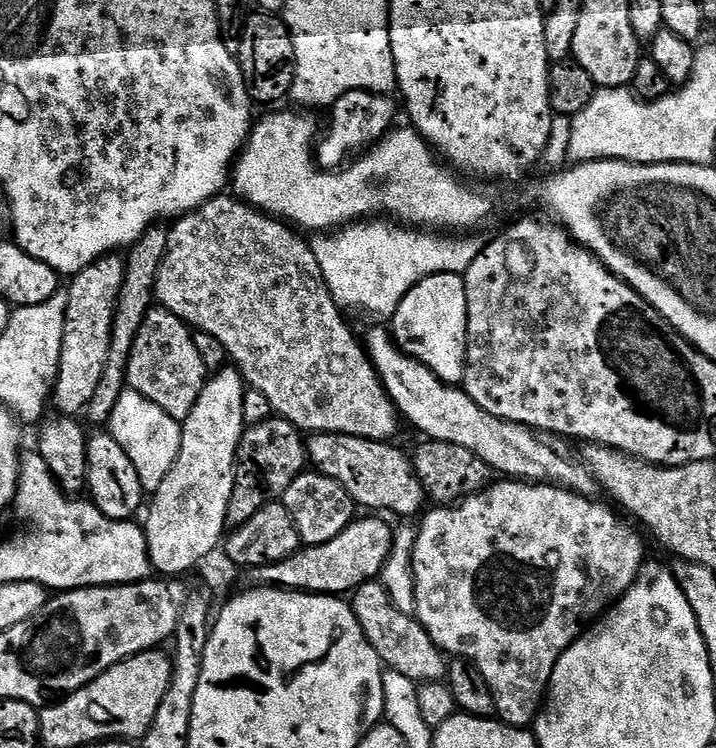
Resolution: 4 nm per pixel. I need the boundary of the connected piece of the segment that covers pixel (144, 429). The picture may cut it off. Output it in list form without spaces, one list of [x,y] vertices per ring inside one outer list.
[[[126,390],[118,398],[118,406],[114,406],[110,431],[114,442],[118,442],[118,446],[126,450],[130,462],[134,462],[134,470],[138,470],[138,478],[142,482],[145,493],[156,492],[158,486],[162,486],[162,478],[170,474],[178,458],[178,450],[182,446],[181,421],[170,418],[166,410],[154,406],[154,402],[142,398],[142,394]]]

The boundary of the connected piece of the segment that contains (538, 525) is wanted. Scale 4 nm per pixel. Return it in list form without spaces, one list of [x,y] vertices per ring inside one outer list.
[[[500,478],[497,481],[497,484],[496,481],[489,483],[487,488],[483,488],[481,492],[475,492],[473,496],[465,496],[455,506],[433,507],[431,509],[433,512],[419,521],[421,524],[418,524],[412,551],[412,573],[416,587],[414,615],[441,652],[452,658],[470,660],[474,666],[478,666],[478,670],[482,670],[482,678],[490,682],[490,690],[494,694],[496,716],[503,723],[510,724],[514,728],[527,729],[535,721],[536,713],[543,705],[548,683],[554,674],[554,666],[558,658],[562,658],[565,650],[578,637],[583,636],[640,577],[640,570],[646,563],[644,540],[627,524],[629,521],[619,511],[611,512],[606,505],[599,504],[599,499],[580,496],[576,492],[569,492],[566,488],[558,488],[554,484],[530,484],[511,478]]]

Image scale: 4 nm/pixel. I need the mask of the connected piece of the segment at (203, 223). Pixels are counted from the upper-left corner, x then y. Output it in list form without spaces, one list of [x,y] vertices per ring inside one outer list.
[[[221,194],[215,196],[214,199],[207,200],[201,208],[187,212],[185,216],[179,217],[171,225],[168,233],[168,253],[166,258],[162,258],[162,266],[158,270],[158,278],[156,279],[155,299],[158,301],[159,307],[170,310],[178,318],[182,318],[189,328],[213,335],[221,342],[227,352],[227,359],[231,361],[236,371],[244,377],[245,385],[266,394],[273,413],[277,417],[288,420],[293,426],[300,429],[301,433],[329,432],[330,434],[357,436],[367,440],[391,441],[396,427],[402,424],[401,417],[396,411],[395,404],[388,399],[388,392],[385,390],[379,374],[376,373],[376,367],[368,359],[365,345],[361,341],[360,344],[356,341],[355,334],[348,329],[348,324],[344,321],[345,313],[336,305],[334,298],[324,285],[324,280],[320,277],[320,267],[313,245],[309,241],[307,244],[303,238],[305,239],[295,227],[253,208],[251,204],[245,204],[235,195]]]

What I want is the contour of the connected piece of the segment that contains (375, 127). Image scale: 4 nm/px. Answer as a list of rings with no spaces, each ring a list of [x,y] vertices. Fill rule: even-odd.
[[[350,90],[342,94],[342,98],[335,100],[330,109],[332,121],[328,124],[328,133],[325,136],[323,133],[322,139],[314,148],[314,159],[317,165],[324,170],[339,170],[357,154],[363,153],[383,140],[397,123],[395,122],[396,104],[392,99],[391,95],[379,92]]]

